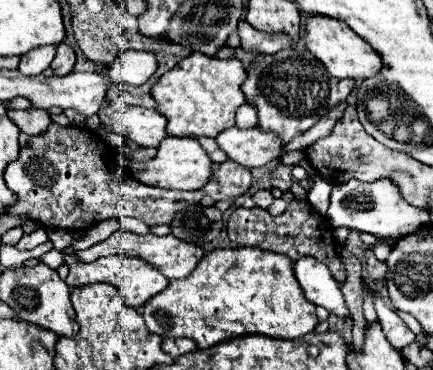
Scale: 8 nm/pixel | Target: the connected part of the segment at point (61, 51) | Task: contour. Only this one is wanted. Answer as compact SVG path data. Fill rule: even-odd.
M62 42L62 44L58 44L56 46L56 58L52 60L52 70L54 70L54 74L70 74L72 70L74 70L74 64L76 64L76 54L74 54L74 50L66 44L66 42Z

